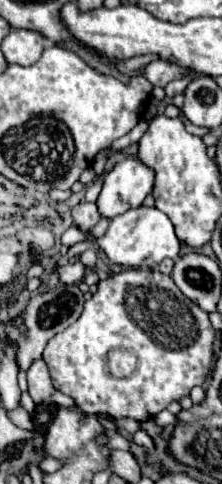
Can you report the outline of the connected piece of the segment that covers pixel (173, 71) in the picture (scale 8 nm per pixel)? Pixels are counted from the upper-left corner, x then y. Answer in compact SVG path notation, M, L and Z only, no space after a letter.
M150 62L142 74L146 76L146 80L154 86L166 86L172 80L180 80L188 74L188 70L180 68L178 64L168 64L168 62Z

